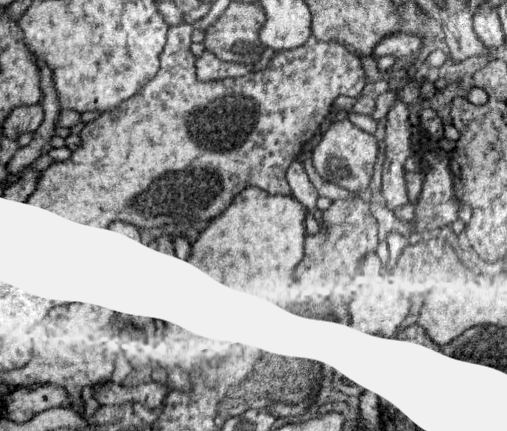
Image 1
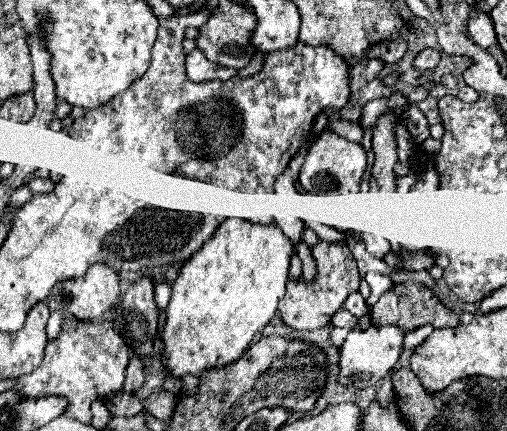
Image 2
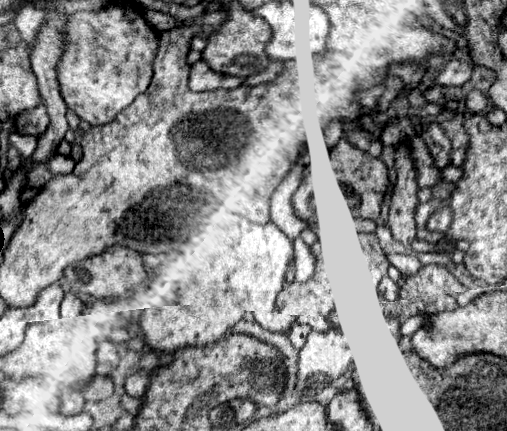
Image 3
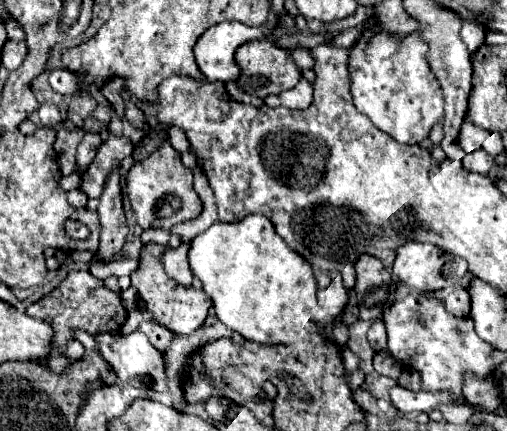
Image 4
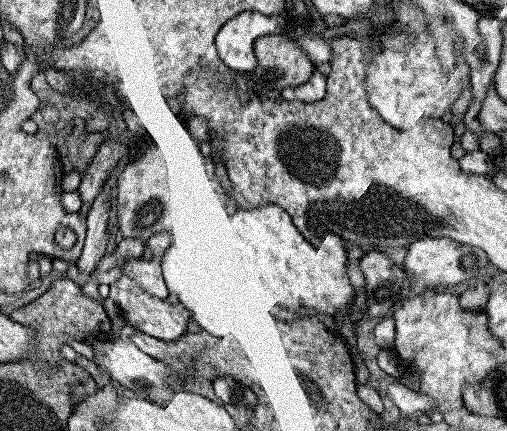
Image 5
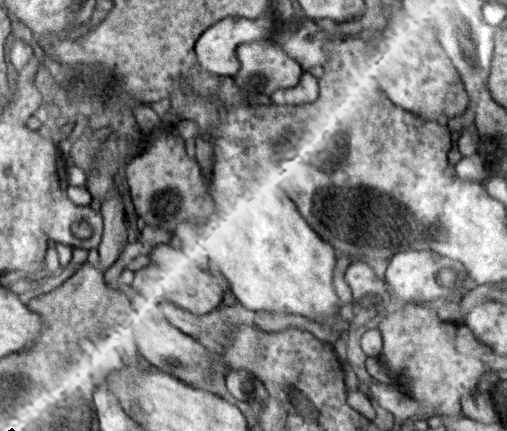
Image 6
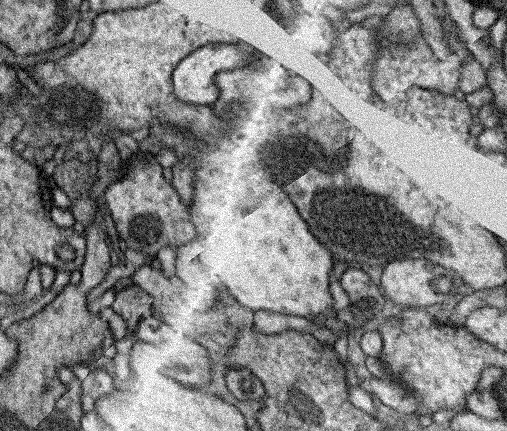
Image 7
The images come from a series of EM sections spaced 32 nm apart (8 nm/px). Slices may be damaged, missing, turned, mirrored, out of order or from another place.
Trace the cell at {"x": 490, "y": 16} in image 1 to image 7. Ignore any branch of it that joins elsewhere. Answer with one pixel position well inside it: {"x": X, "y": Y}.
{"x": 123, "y": 77}

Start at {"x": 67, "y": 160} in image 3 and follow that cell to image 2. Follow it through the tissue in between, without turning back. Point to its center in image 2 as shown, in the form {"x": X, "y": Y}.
{"x": 43, "y": 186}

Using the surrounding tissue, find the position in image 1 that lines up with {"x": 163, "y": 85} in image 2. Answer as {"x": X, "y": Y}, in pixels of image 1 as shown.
{"x": 172, "y": 88}

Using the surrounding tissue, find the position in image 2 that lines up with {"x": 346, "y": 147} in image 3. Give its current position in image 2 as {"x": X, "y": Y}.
{"x": 330, "y": 135}

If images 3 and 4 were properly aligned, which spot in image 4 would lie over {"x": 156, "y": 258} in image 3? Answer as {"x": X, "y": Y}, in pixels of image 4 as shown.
{"x": 384, "y": 252}

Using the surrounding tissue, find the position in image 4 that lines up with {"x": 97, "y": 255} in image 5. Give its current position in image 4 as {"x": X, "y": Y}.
{"x": 115, "y": 247}

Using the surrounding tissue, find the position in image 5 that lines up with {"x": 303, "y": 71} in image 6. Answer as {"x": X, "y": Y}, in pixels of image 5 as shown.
{"x": 313, "y": 69}

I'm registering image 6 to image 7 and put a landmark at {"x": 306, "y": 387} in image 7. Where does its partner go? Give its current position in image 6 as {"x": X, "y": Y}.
{"x": 306, "y": 387}

